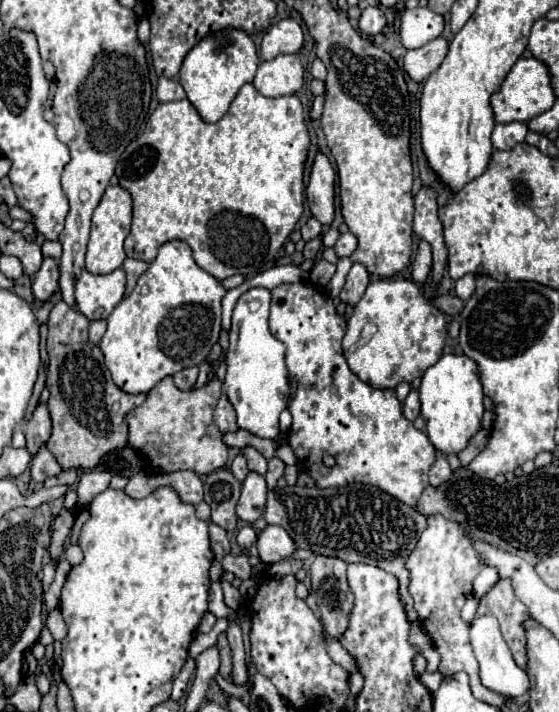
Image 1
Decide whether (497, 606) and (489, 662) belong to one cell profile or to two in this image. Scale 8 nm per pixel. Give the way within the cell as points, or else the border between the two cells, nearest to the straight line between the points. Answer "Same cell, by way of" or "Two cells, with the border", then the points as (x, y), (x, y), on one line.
Two cells, with the border (477, 615), (485, 616), (491, 614), (498, 619), (502, 636), (510, 647), (516, 664), (520, 668), (525, 669)

